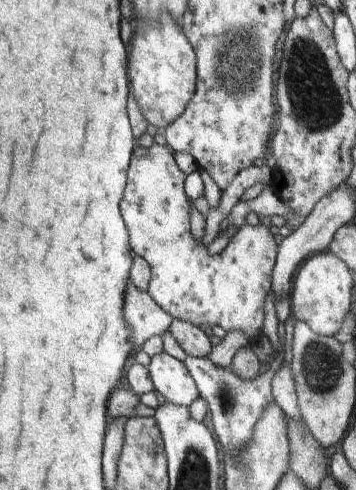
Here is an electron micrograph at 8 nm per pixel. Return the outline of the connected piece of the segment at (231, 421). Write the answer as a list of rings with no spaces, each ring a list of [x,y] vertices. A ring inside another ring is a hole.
[[[187,356],[184,364],[195,382],[200,398],[207,402],[211,422],[223,450],[236,456],[239,449],[250,443],[255,424],[274,401],[271,387],[274,368],[269,365],[255,379],[242,380],[231,373],[230,368],[214,366],[206,357]]]

